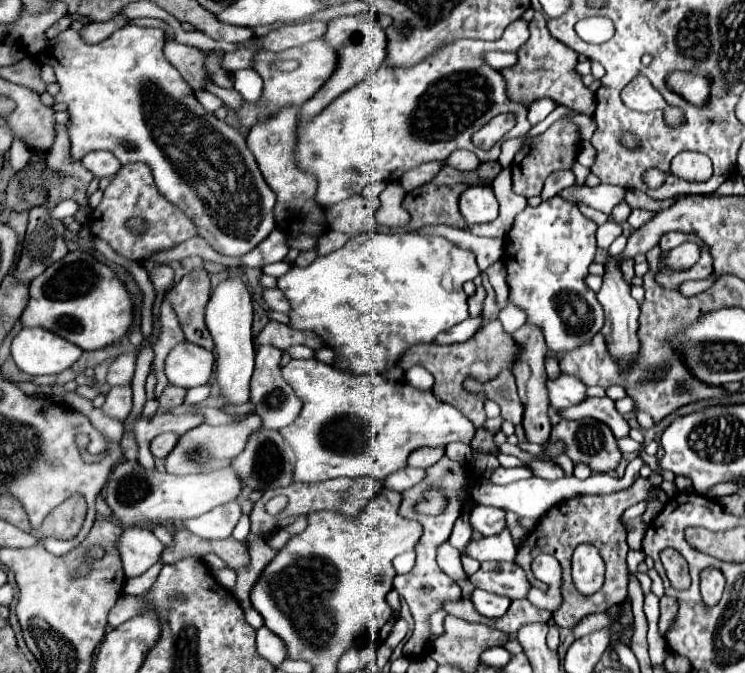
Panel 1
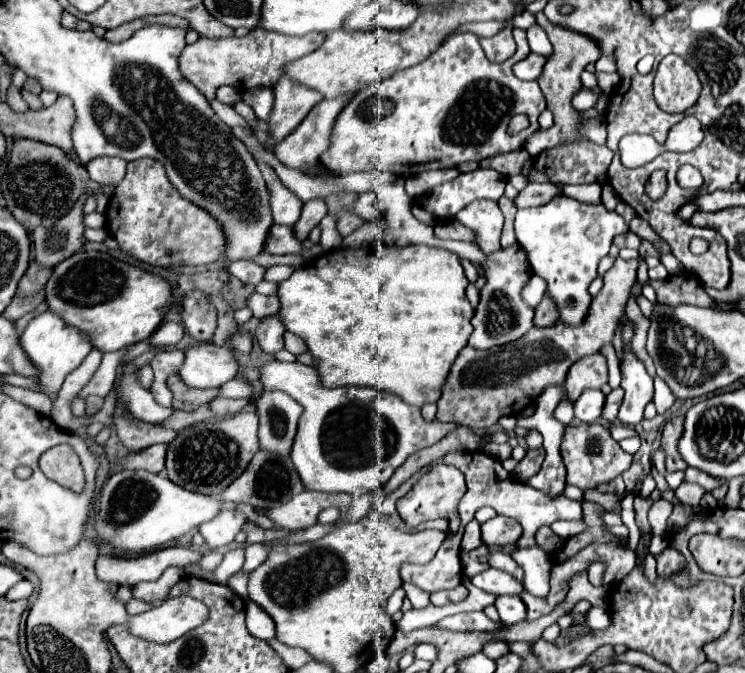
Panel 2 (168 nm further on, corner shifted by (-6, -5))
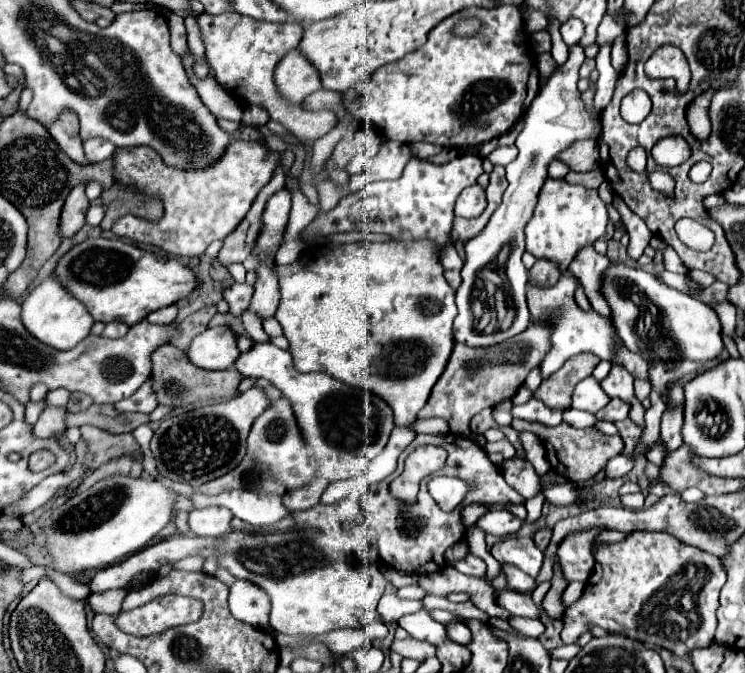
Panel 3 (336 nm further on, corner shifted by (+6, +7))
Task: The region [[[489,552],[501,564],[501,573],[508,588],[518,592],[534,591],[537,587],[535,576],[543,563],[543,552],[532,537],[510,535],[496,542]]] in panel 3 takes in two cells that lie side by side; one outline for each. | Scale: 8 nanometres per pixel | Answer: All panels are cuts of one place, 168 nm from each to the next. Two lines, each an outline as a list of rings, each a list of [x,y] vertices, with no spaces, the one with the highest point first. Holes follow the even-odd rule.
[[[510,535],[496,542],[489,552],[501,566],[514,564],[531,578],[538,575],[543,563],[543,552],[530,536]]]
[[[505,563],[501,567],[501,573],[506,579],[507,587],[512,590],[531,593],[537,587],[535,578],[529,577],[527,573],[514,566],[514,564]]]

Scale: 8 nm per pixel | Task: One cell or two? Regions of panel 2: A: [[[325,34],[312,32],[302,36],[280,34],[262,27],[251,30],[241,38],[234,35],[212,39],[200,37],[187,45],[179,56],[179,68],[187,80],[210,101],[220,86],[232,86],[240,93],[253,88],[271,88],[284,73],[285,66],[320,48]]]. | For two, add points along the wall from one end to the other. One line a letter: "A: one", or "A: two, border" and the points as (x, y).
A: one

